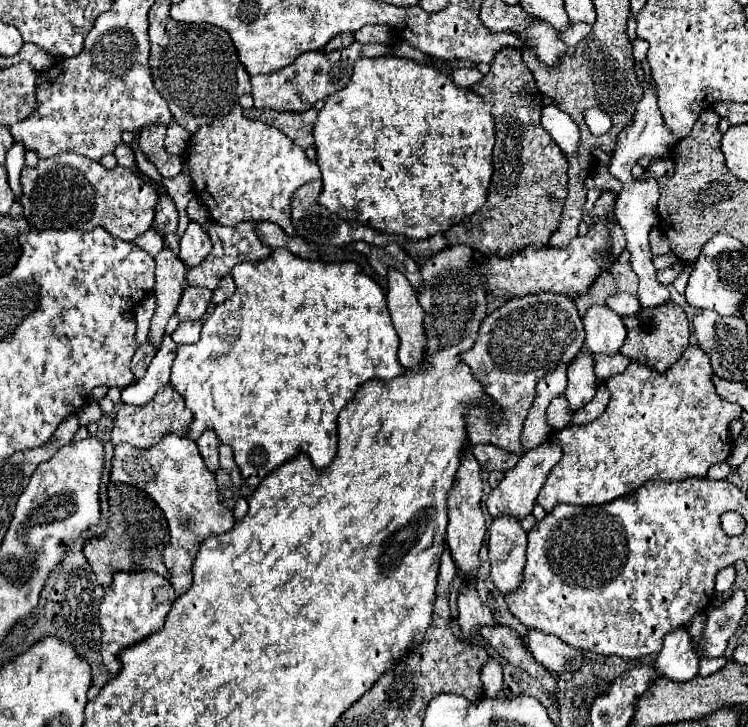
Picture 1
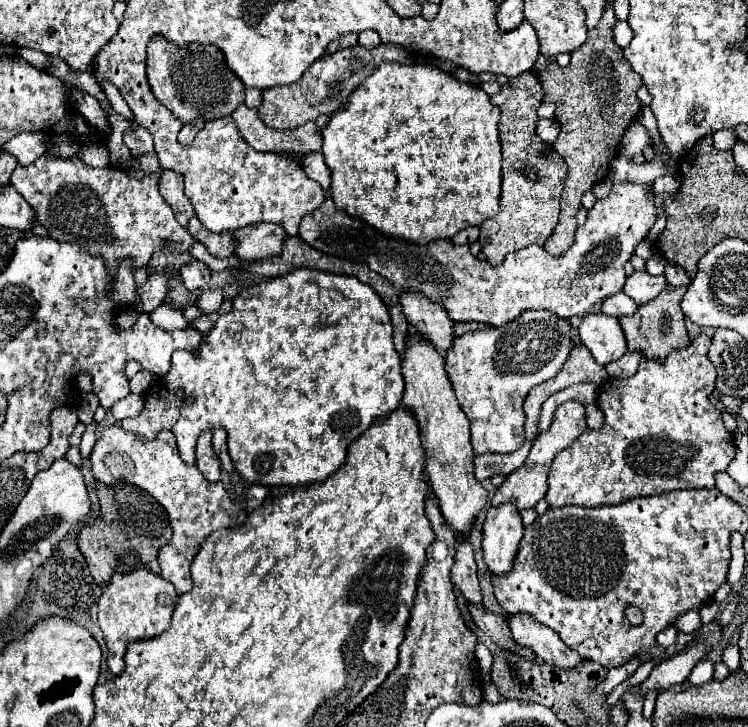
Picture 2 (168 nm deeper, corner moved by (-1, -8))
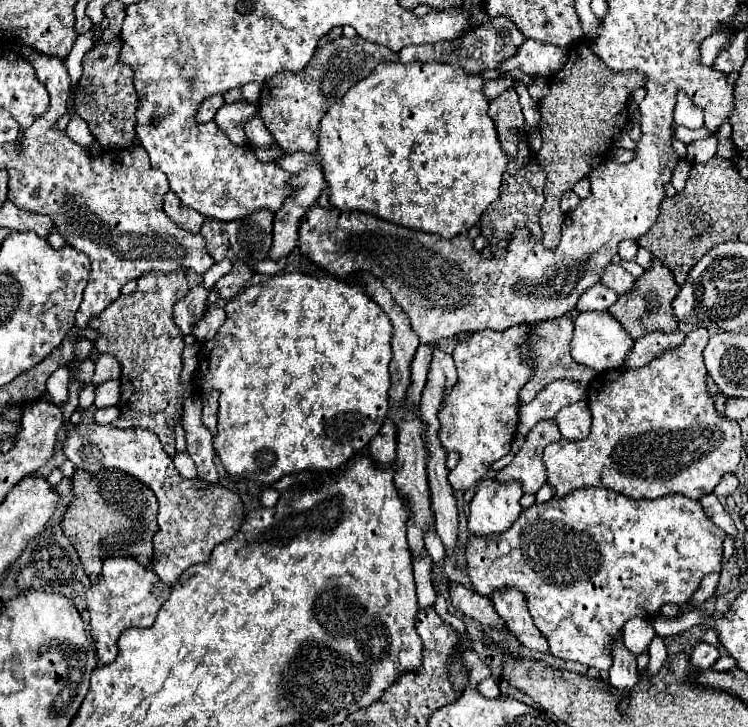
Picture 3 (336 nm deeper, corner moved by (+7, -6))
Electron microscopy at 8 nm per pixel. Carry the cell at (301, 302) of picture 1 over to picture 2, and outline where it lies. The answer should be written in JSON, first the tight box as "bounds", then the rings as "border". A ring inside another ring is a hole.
{"bounds":[164,268,404,486],"border":[[[298,268],[296,272],[288,272],[288,276],[278,276],[260,284],[254,284],[240,292],[232,300],[232,312],[218,318],[214,330],[210,330],[198,350],[198,356],[192,356],[188,350],[176,350],[172,354],[172,370],[164,376],[164,384],[170,390],[182,388],[184,396],[194,396],[194,406],[184,404],[180,420],[174,424],[172,432],[176,436],[178,452],[182,460],[188,465],[196,462],[195,448],[198,436],[206,430],[212,430],[216,424],[222,424],[228,432],[228,452],[234,462],[234,468],[250,482],[250,484],[262,484],[262,486],[282,486],[282,484],[312,484],[326,480],[332,472],[336,472],[344,462],[348,454],[348,444],[352,444],[366,428],[372,426],[374,420],[388,418],[388,412],[396,410],[402,394],[404,394],[404,380],[400,366],[402,358],[394,348],[392,342],[392,324],[386,304],[380,300],[380,296],[368,286],[362,284],[354,276],[332,276],[328,272],[312,272],[310,268]]]}

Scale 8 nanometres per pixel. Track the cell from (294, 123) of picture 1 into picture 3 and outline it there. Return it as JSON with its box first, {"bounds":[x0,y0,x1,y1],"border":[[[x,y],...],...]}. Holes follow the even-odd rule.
{"bounds":[214,100,256,146],"border":[[[242,100],[242,102],[236,102],[236,104],[224,104],[216,112],[214,122],[226,132],[226,136],[232,140],[232,144],[244,146],[246,144],[244,122],[252,116],[256,116],[256,104]]]}

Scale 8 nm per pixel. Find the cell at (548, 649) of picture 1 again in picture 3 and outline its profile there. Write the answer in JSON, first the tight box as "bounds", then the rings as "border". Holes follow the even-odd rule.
{"bounds":[492,588,548,654],"border":[[[516,588],[496,590],[496,594],[492,594],[492,604],[494,604],[496,612],[502,616],[502,620],[506,622],[508,630],[526,648],[548,654],[548,642],[546,642],[544,634],[540,634],[540,630],[534,626],[530,614],[528,614],[526,598],[524,598],[524,594],[520,594],[520,590],[516,590]]]}

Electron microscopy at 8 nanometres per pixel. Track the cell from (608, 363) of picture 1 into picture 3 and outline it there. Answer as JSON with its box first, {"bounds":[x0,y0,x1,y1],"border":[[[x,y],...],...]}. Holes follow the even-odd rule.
{"bounds":[622,330,684,368],"border":[[[676,330],[672,334],[646,334],[644,338],[634,342],[632,354],[628,354],[622,368],[640,368],[640,366],[648,364],[664,348],[678,346],[682,340],[684,340],[684,332],[680,332],[680,330]]]}

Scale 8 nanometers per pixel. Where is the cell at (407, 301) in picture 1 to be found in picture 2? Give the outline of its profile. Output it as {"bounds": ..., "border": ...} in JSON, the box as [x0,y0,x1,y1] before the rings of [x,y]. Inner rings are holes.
{"bounds":[402,332,486,536],"border":[[[412,332],[402,360],[402,374],[406,382],[402,402],[418,422],[420,440],[426,452],[426,476],[430,486],[456,536],[468,536],[476,514],[486,502],[486,490],[474,478],[474,452],[470,446],[468,418],[454,396],[452,384],[444,370],[444,358],[436,352],[436,348],[428,346],[426,340]]]}

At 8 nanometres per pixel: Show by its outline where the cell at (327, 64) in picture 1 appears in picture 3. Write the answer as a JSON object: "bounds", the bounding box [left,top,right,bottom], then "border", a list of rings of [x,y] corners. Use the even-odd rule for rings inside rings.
{"bounds":[258,38,398,154],"border":[[[338,38],[328,42],[324,48],[318,48],[300,74],[280,72],[268,78],[262,86],[258,100],[258,116],[264,120],[266,128],[272,132],[274,140],[292,154],[296,150],[316,152],[318,146],[318,124],[326,110],[340,100],[358,80],[366,78],[378,62],[398,60],[398,52],[392,52],[384,46],[370,44],[362,38]]]}

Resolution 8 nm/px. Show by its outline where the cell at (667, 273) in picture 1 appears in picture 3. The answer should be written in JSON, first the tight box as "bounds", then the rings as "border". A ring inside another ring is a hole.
{"bounds":[602,264,636,294],"border":[[[610,264],[602,276],[602,284],[618,294],[626,294],[626,290],[632,290],[632,286],[636,284],[636,278],[620,264]]]}

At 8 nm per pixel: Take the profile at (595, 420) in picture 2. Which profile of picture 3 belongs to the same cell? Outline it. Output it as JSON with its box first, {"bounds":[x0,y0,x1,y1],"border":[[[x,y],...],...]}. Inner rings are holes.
{"bounds":[556,400,592,440],"border":[[[586,400],[574,402],[568,408],[562,408],[556,414],[556,422],[558,422],[562,438],[566,440],[586,438],[590,434],[590,424],[592,424],[592,414]]]}

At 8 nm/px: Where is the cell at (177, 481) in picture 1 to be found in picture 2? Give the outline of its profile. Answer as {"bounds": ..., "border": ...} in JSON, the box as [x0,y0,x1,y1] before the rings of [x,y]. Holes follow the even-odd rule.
{"bounds":[90,422,246,594],"border":[[[118,422],[108,426],[102,436],[96,440],[96,446],[90,454],[92,474],[96,480],[104,484],[114,484],[118,480],[126,480],[144,488],[152,494],[168,512],[172,524],[172,538],[158,552],[158,562],[162,568],[162,576],[174,584],[178,594],[192,590],[190,564],[194,562],[202,542],[220,528],[234,528],[244,524],[246,510],[234,504],[221,481],[208,482],[200,476],[196,466],[188,466],[182,462],[176,446],[176,438],[170,430],[158,432],[154,440],[138,438],[126,432]]]}

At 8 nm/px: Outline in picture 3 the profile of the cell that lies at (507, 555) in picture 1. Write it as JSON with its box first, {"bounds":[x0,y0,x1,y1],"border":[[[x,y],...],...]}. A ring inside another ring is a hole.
{"bounds":[470,480,522,538],"border":[[[484,480],[470,502],[470,534],[484,538],[508,530],[522,512],[520,496],[520,482],[500,484],[496,480]]]}

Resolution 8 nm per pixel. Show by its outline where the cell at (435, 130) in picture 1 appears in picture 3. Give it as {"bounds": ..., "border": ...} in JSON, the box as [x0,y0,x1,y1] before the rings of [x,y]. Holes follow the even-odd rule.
{"bounds":[318,62,506,238],"border":[[[380,62],[380,66],[376,66],[376,70],[372,74],[368,74],[368,78],[364,78],[364,82],[356,82],[356,86],[352,86],[352,90],[348,90],[348,94],[344,94],[344,98],[340,98],[340,102],[336,102],[320,120],[318,156],[320,156],[320,164],[324,170],[326,182],[330,186],[330,204],[332,206],[336,206],[344,212],[358,210],[358,212],[366,212],[366,214],[376,214],[378,218],[384,218],[386,222],[400,224],[404,228],[412,228],[412,230],[426,232],[426,234],[438,234],[440,238],[454,238],[458,234],[468,232],[472,226],[476,226],[480,222],[484,210],[492,202],[496,202],[502,174],[506,170],[506,156],[500,148],[494,122],[488,116],[488,100],[482,94],[482,76],[478,76],[478,74],[468,76],[460,66],[456,66],[456,62],[450,62],[450,64]]]}

